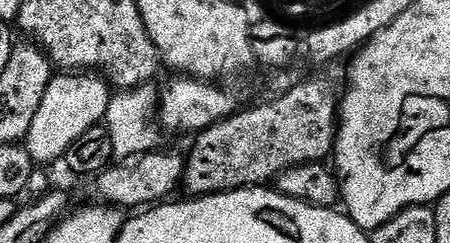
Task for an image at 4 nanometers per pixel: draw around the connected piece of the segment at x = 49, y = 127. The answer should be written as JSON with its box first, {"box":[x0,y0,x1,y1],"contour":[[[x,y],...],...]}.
{"box":[24,75,111,165],"contour":[[[55,75],[48,90],[44,90],[44,102],[40,102],[40,110],[32,121],[32,130],[28,130],[24,141],[24,147],[35,165],[50,164],[53,160],[61,161],[68,146],[72,146],[72,142],[76,142],[80,134],[84,134],[89,128],[99,127],[105,121],[111,99],[111,85],[101,75]]]}

